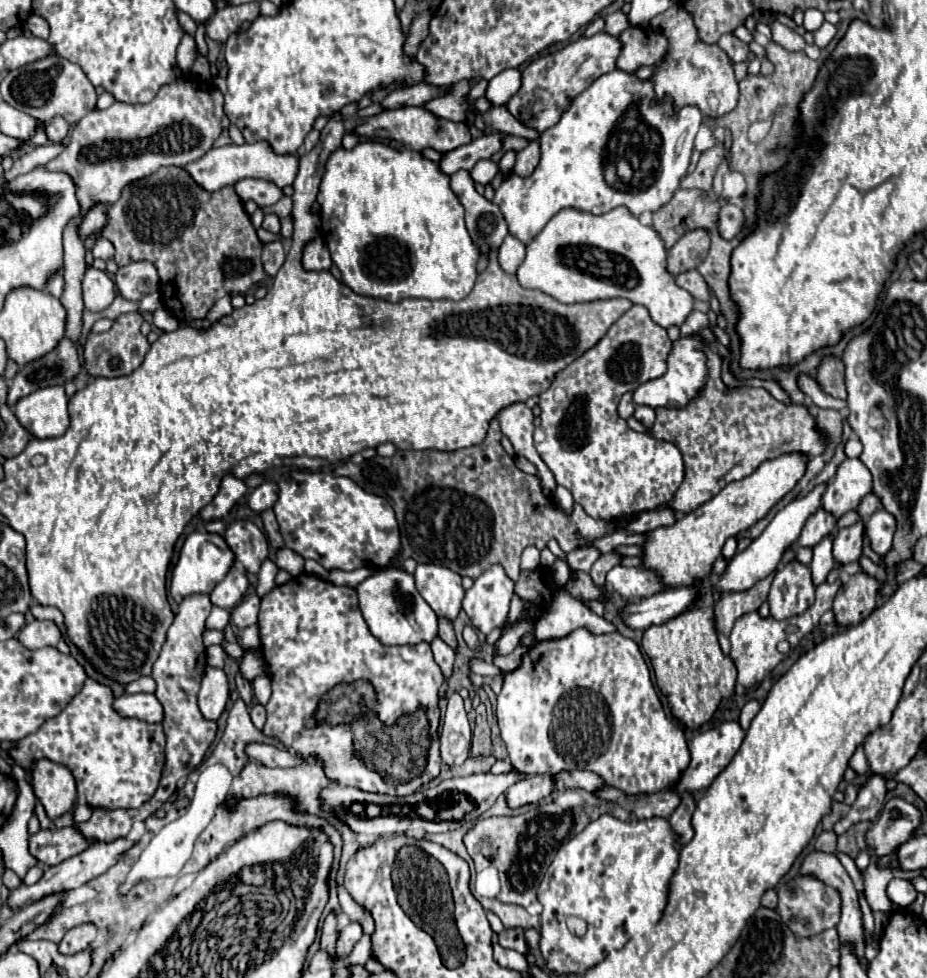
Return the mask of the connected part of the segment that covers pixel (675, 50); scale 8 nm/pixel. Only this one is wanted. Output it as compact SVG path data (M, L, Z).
M673 5L667 11L659 13L655 19L651 19L651 25L655 25L669 41L669 53L659 63L659 69L653 75L657 99L667 97L675 103L675 107L697 105L703 115L711 117L721 117L729 113L737 105L739 87L733 65L725 51L721 51L717 44L705 45L697 39L693 17L681 5Z

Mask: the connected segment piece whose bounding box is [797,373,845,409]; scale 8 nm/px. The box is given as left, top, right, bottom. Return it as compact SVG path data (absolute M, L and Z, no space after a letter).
M799 373L799 375L797 375L797 385L799 385L799 389L801 389L817 407L825 407L825 409L841 409L841 407L845 407L845 401L827 395L827 393L817 385L817 381L815 381L811 375L807 375L807 373Z

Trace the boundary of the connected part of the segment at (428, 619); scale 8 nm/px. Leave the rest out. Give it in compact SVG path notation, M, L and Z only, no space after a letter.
M393 565L375 569L371 577L355 587L355 591L359 595L359 607L371 633L383 645L413 645L421 641L429 643L437 635L437 615L415 591L413 575L407 571Z

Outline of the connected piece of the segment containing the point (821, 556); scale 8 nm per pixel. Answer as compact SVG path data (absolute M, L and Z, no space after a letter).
M825 537L815 549L813 549L813 561L809 565L811 569L811 575L813 575L813 583L819 585L825 581L827 573L835 567L835 561L833 561L833 555L831 555L831 545L833 541L829 537Z

